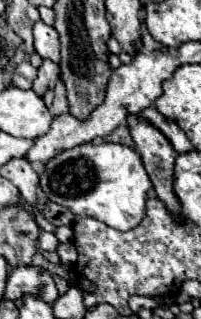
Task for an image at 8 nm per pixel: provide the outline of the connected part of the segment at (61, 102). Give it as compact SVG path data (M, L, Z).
M58 80L58 82L56 82L56 88L54 88L54 92L56 92L56 96L54 96L54 104L52 104L50 112L52 112L52 116L56 118L56 116L60 116L60 114L68 112L66 90L64 90L64 82L62 82L62 80Z

